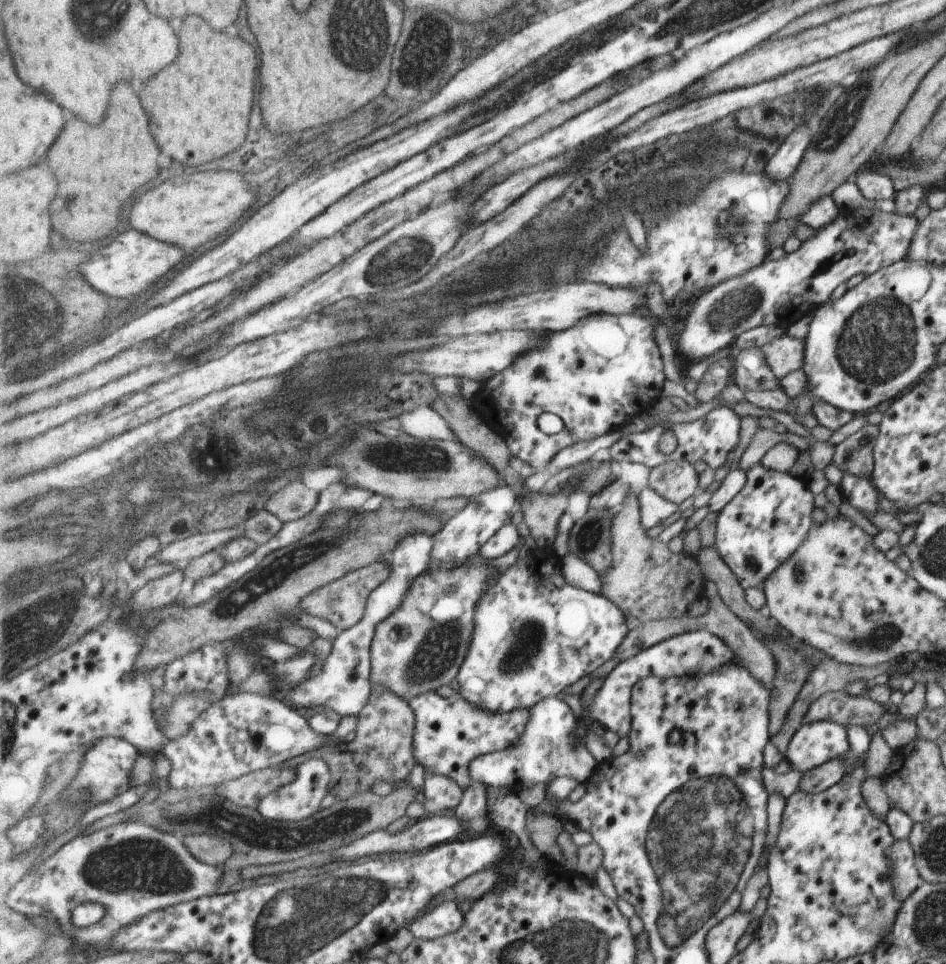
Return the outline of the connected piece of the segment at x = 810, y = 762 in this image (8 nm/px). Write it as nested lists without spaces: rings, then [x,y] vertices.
[[[831,721],[800,726],[788,742],[784,759],[791,770],[807,772],[847,752],[848,740],[843,725]]]

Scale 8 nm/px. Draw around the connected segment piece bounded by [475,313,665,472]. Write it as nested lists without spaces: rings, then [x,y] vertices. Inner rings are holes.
[[[603,313],[582,318],[569,330],[550,332],[545,339],[540,339],[540,344],[533,351],[521,355],[513,366],[493,374],[480,388],[483,404],[475,405],[483,410],[481,413],[486,422],[503,433],[515,457],[527,462],[535,472],[545,469],[557,453],[576,442],[592,441],[616,432],[635,416],[653,414],[653,406],[659,398],[659,390],[665,378],[655,342],[655,324],[658,322],[658,317],[650,314]],[[543,412],[551,412],[561,418],[564,427],[559,433],[547,435],[541,432],[537,420]]]

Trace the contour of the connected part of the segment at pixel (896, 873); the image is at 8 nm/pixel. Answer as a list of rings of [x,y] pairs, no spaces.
[[[895,841],[887,850],[886,857],[893,867],[892,889],[903,902],[915,890],[918,872],[913,864],[913,851],[907,841]]]

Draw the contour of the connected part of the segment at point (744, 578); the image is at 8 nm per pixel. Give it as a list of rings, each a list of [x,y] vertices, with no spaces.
[[[755,463],[743,476],[743,488],[718,512],[712,546],[746,589],[767,580],[818,523],[813,518],[817,494],[809,490],[809,474],[779,473]]]

